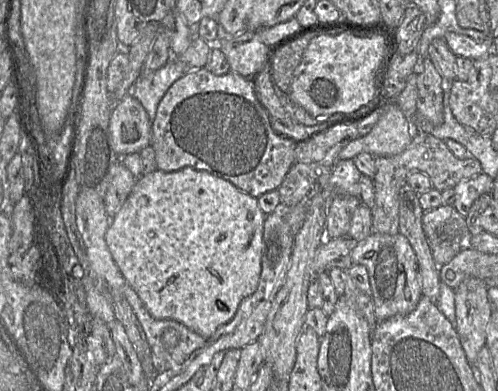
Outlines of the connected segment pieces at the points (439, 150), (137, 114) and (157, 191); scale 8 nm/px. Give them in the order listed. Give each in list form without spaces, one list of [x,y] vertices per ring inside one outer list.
[[[418,131],[410,145],[400,154],[391,157],[375,158],[376,173],[373,178],[375,187],[375,204],[372,211],[372,232],[395,235],[399,233],[399,192],[407,184],[410,172],[422,172],[430,179],[433,188],[444,191],[454,188],[460,181],[467,180],[482,172],[480,162],[470,156],[457,158],[447,147],[445,141],[430,133]]]
[[[127,94],[112,108],[109,121],[111,147],[118,156],[139,153],[151,142],[152,123],[132,94]]]
[[[184,167],[172,172],[157,169],[147,175],[137,177],[128,198],[110,219],[105,233],[105,242],[126,283],[137,293],[144,307],[153,318],[176,320],[207,339],[213,335],[218,327],[229,322],[234,317],[241,301],[250,296],[257,288],[261,273],[263,231],[266,216],[260,209],[257,198],[238,189],[231,182],[207,171],[197,170],[192,167]]]

